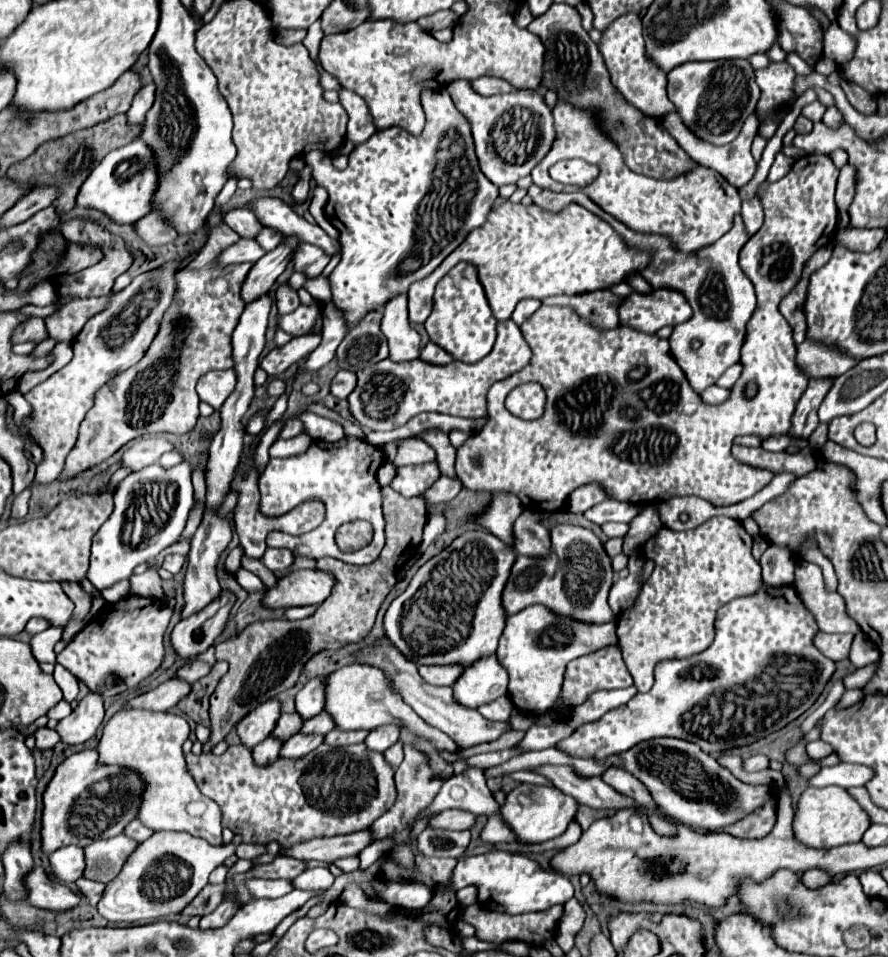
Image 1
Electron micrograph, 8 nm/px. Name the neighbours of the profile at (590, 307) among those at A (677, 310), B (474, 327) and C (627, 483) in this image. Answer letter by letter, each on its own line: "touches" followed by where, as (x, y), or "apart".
A: touches (618, 313)
B: apart
C: touches (582, 316)

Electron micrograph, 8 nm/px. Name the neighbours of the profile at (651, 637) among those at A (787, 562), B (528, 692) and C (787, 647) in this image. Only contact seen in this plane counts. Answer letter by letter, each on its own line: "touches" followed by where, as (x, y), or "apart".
A: touches (761, 570)
B: touches (616, 631)
C: touches (708, 645)

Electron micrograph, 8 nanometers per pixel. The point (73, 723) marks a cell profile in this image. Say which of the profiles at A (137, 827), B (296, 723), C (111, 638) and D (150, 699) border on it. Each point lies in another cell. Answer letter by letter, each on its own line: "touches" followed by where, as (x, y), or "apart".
A: apart
B: apart
C: touches (98, 695)
D: apart

